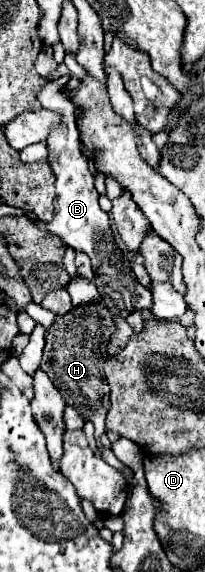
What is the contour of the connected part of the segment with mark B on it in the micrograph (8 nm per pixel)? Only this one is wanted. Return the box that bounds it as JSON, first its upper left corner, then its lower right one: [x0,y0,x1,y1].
[40,77,152,317]

